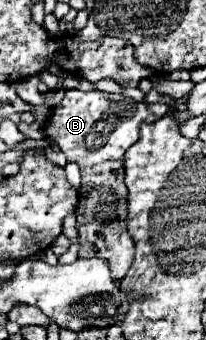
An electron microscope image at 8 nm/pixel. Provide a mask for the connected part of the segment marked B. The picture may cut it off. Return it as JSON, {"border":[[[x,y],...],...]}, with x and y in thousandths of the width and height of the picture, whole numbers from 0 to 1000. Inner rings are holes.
{"border":[[[325,265],[316,271],[316,288],[296,294],[296,306],[277,312],[277,318],[257,318],[257,335],[248,335],[248,347],[238,347],[238,376],[228,376],[228,394],[277,418],[277,429],[316,447],[316,459],[325,459],[325,471],[335,476],[374,476],[393,494],[413,494],[413,488],[461,488],[461,482],[490,482],[490,476],[519,476],[519,471],[597,471],[597,459],[607,459],[607,447],[626,441],[626,429],[646,429],[665,412],[675,412],[675,371],[694,365],[694,359],[752,359],[752,347],[782,347],[791,335],[782,335],[782,324],[772,324],[772,335],[723,335],[723,324],[714,324],[714,306],[694,306],[694,300],[655,300],[646,288],[617,288],[607,276],[510,276],[510,271],[393,271],[393,265]]]}

